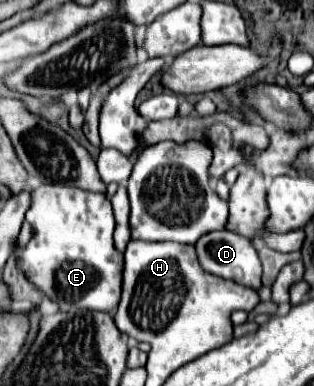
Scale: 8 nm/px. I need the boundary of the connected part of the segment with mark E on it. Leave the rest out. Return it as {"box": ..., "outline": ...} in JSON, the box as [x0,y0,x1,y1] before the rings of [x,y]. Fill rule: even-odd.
{"box":[21,186,123,312],"outline":[[[39,186],[31,192],[31,196],[33,204],[25,214],[25,220],[33,226],[33,238],[21,252],[21,270],[25,276],[29,274],[29,280],[65,312],[77,308],[109,312],[111,308],[117,308],[123,286],[123,254],[113,244],[115,218],[111,202],[103,194],[67,186]]]}

